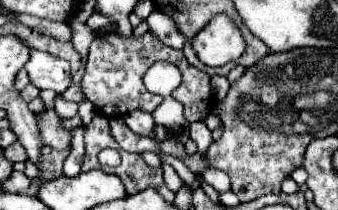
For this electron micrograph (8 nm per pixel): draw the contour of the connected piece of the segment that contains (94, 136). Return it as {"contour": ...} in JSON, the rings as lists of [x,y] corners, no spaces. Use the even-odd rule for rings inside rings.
{"contour":[[[100,112],[94,114],[92,122],[86,124],[86,154],[82,168],[100,168],[98,164],[98,152],[104,148],[118,148],[114,144],[114,138],[110,136],[108,118]]]}

